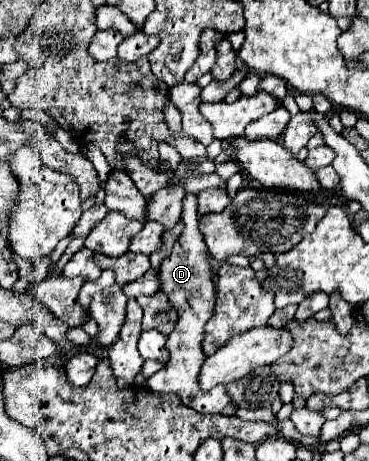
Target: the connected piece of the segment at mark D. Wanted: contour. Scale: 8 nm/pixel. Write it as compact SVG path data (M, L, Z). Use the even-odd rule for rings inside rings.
M187 193L183 197L183 231L177 237L171 255L161 261L159 267L159 283L161 291L169 297L171 307L177 309L179 321L173 329L173 333L167 337L167 351L169 351L169 361L161 371L157 371L149 381L147 389L153 393L177 393L181 401L199 411L199 413L223 413L223 415L233 415L237 405L227 397L224 385L217 385L208 392L200 392L197 385L197 375L199 375L199 365L203 365L203 327L207 319L211 317L211 309L215 307L215 285L213 285L213 275L211 275L211 265L207 257L207 247L203 241L203 235L199 231L199 215L197 215L197 199L193 193Z

